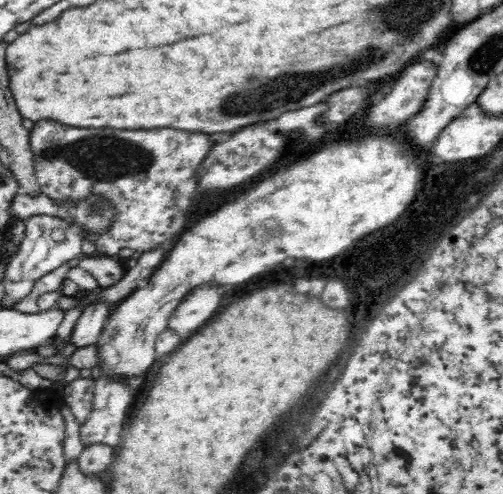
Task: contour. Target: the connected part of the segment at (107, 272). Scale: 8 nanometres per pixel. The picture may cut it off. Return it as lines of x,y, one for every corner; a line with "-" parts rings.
101,252
81,259
78,266
89,271
97,279
100,288
118,283
126,272
121,259

